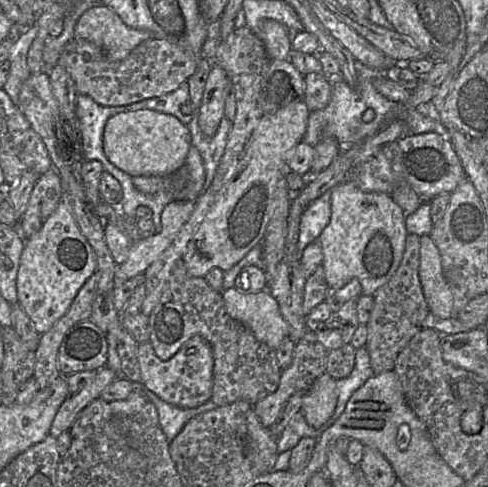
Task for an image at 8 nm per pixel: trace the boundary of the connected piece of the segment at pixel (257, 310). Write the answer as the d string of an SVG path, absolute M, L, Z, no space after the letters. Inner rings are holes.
M235 286L222 291L222 298L228 314L249 328L256 339L277 350L282 341L290 336L290 329L283 318L277 300L268 290L257 293L243 293Z

